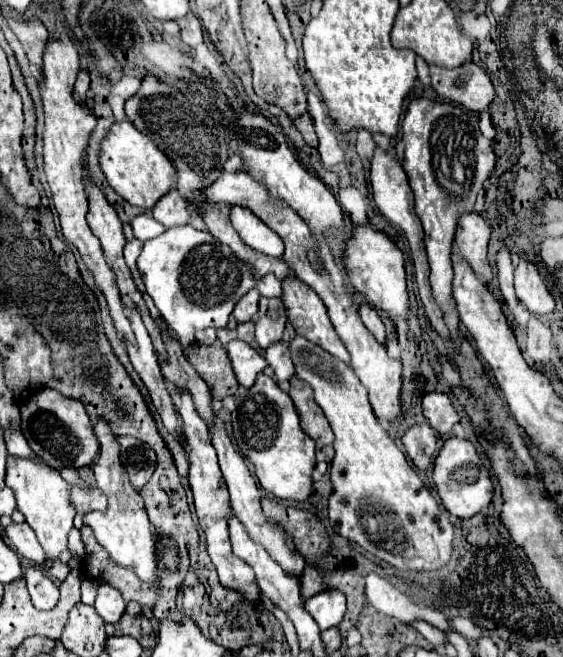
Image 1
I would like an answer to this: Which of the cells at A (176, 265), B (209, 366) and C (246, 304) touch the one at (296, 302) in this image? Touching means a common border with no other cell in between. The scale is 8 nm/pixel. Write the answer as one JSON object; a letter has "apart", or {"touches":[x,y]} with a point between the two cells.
{"A":{"touches":[281,289]},"B":"apart","C":"apart"}

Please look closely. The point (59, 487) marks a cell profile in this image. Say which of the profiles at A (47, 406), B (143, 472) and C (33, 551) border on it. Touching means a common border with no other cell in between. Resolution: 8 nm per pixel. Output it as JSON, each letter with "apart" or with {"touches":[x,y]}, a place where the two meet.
{"A":{"touches":[52,467]},"B":"apart","C":{"touches":[36,538]}}

